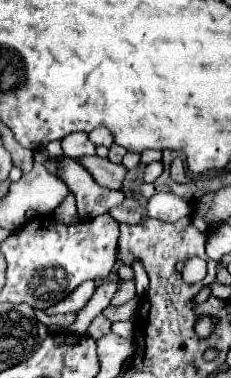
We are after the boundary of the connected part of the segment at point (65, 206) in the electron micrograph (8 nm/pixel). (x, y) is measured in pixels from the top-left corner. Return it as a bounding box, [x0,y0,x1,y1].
[56,193,80,225]

